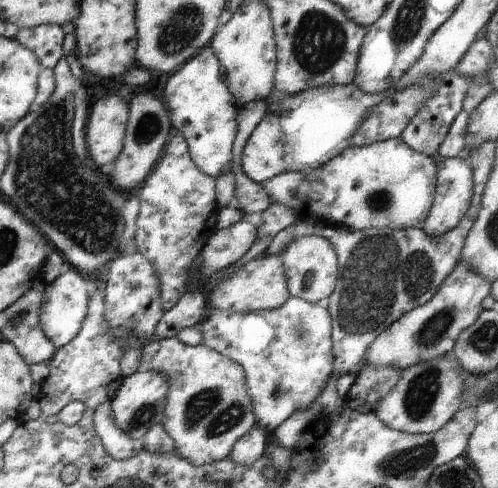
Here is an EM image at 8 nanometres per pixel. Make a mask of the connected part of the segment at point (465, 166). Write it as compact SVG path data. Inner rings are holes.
M463 155L446 158L438 162L437 168L434 203L421 229L427 236L443 236L448 230L455 228L468 212L474 194L474 180L472 180L474 174L468 158Z

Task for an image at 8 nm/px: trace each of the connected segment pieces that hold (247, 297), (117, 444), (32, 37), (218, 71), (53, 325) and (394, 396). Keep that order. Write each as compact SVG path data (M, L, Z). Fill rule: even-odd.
M266 252L245 263L241 269L227 279L221 279L210 291L207 300L209 310L221 309L232 313L263 312L275 310L283 306L290 298L286 268L280 256L269 255Z
M109 402L100 404L94 410L94 427L103 442L104 450L116 460L131 458L143 450L144 442L141 439L135 440L130 434L120 430L120 426L116 426Z
M54 24L20 29L15 40L36 54L43 69L54 69L62 58L64 38L62 26Z
M205 47L170 75L162 100L170 112L173 133L184 138L196 166L212 180L231 172L235 166L232 148L239 108L228 91L223 69L212 48Z
M67 266L52 284L41 287L44 290L44 298L40 304L40 326L56 349L72 342L84 324L84 318L88 314L88 302L90 302L86 279L87 276Z
M448 353L441 358L418 362L401 371L398 385L384 396L374 414L394 431L412 435L437 432L464 407L464 374L468 372L463 371L456 360L450 360Z

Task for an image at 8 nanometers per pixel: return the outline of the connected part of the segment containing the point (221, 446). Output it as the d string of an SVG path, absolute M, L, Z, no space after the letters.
M178 338L156 339L142 348L140 356L142 369L158 370L168 378L168 394L166 394L166 410L161 423L167 434L174 440L174 453L180 458L186 458L194 466L203 466L209 463L224 461L229 457L236 442L257 426L254 416L254 406L248 396L246 372L244 368L226 356L204 345L196 347L185 346Z

